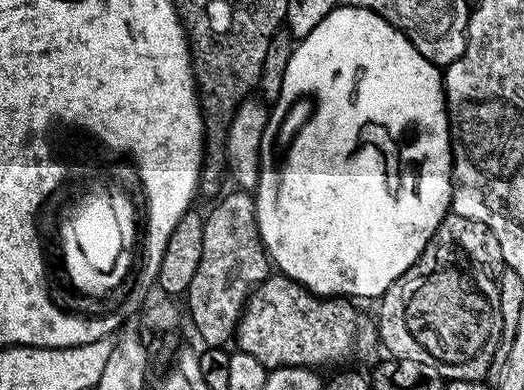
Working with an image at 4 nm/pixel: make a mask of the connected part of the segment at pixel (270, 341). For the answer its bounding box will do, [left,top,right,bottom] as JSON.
[235,274,361,369]

